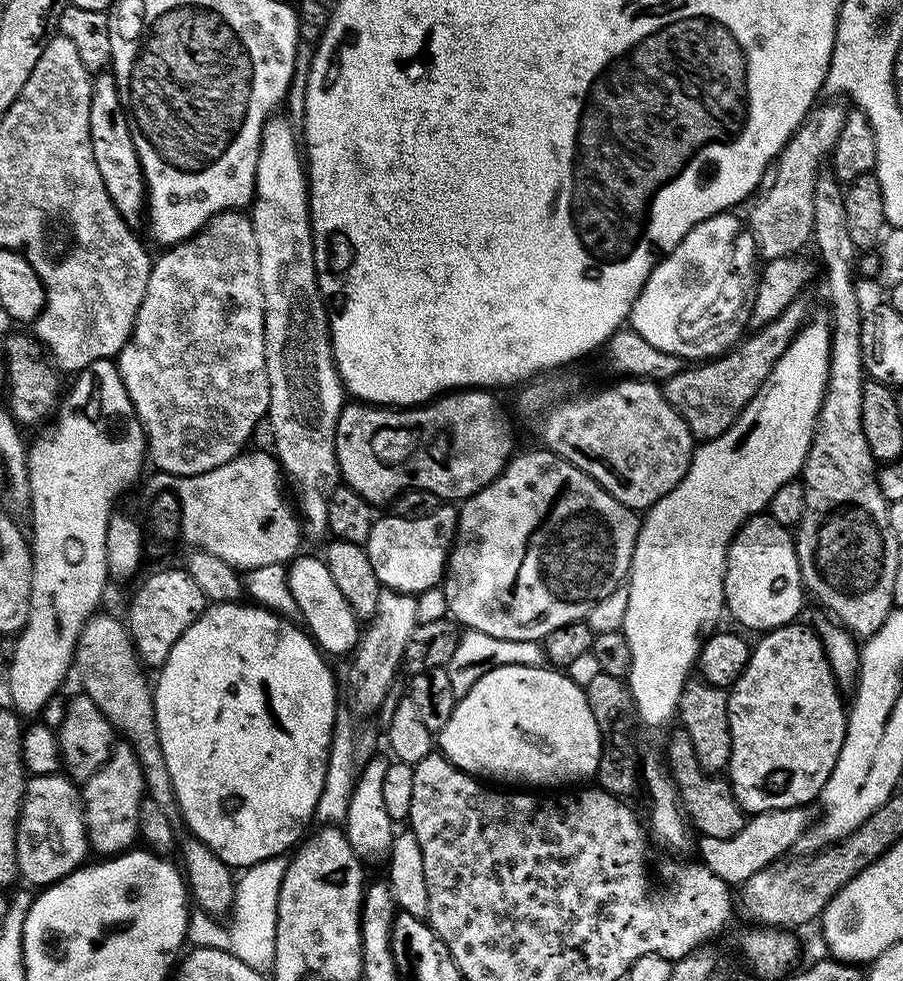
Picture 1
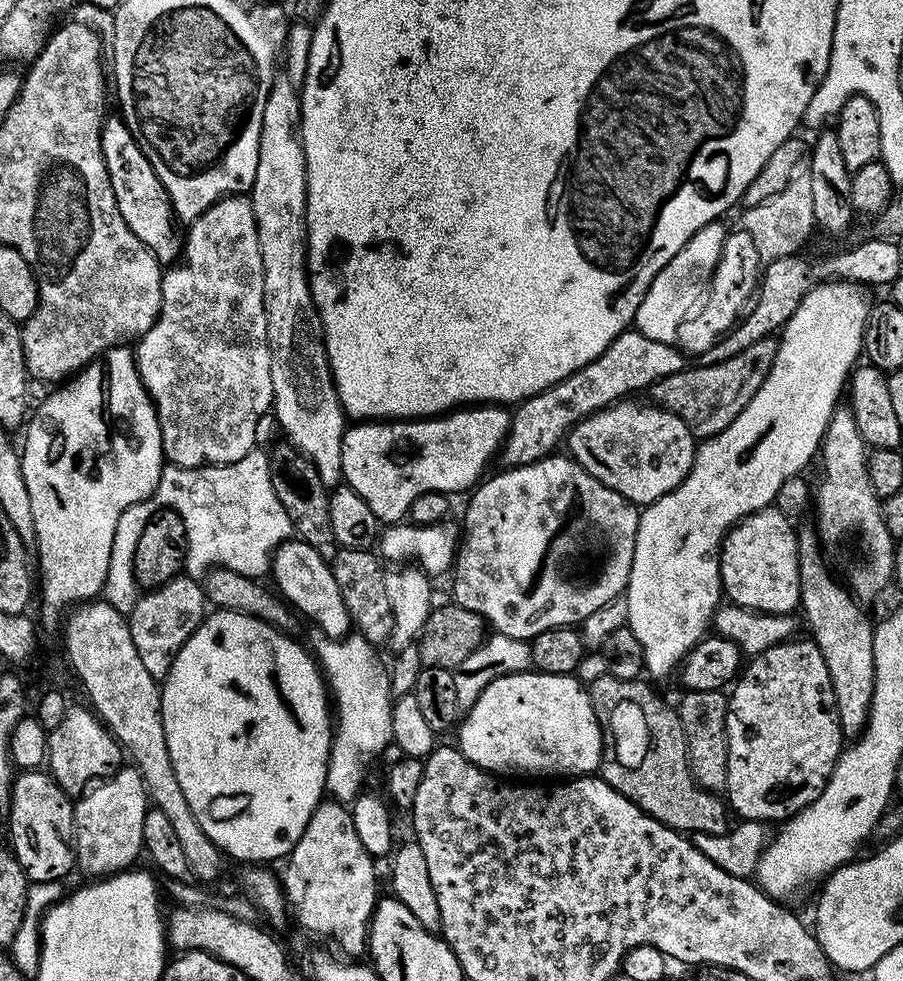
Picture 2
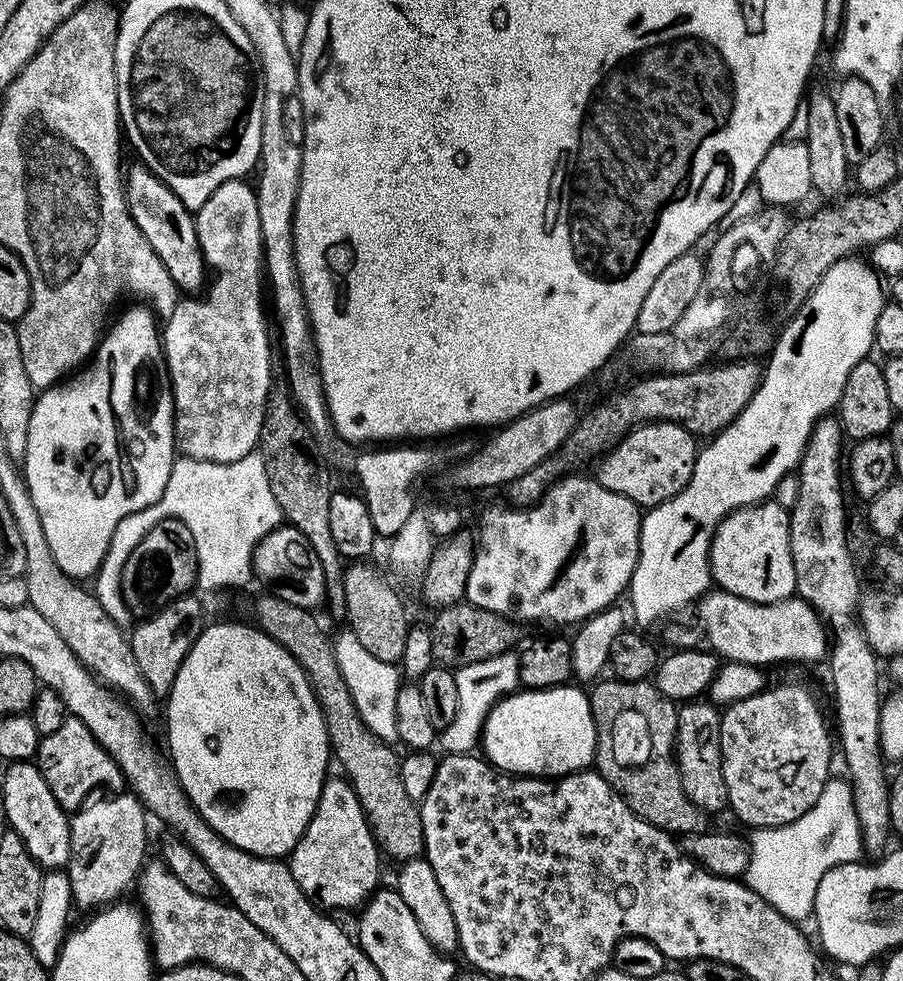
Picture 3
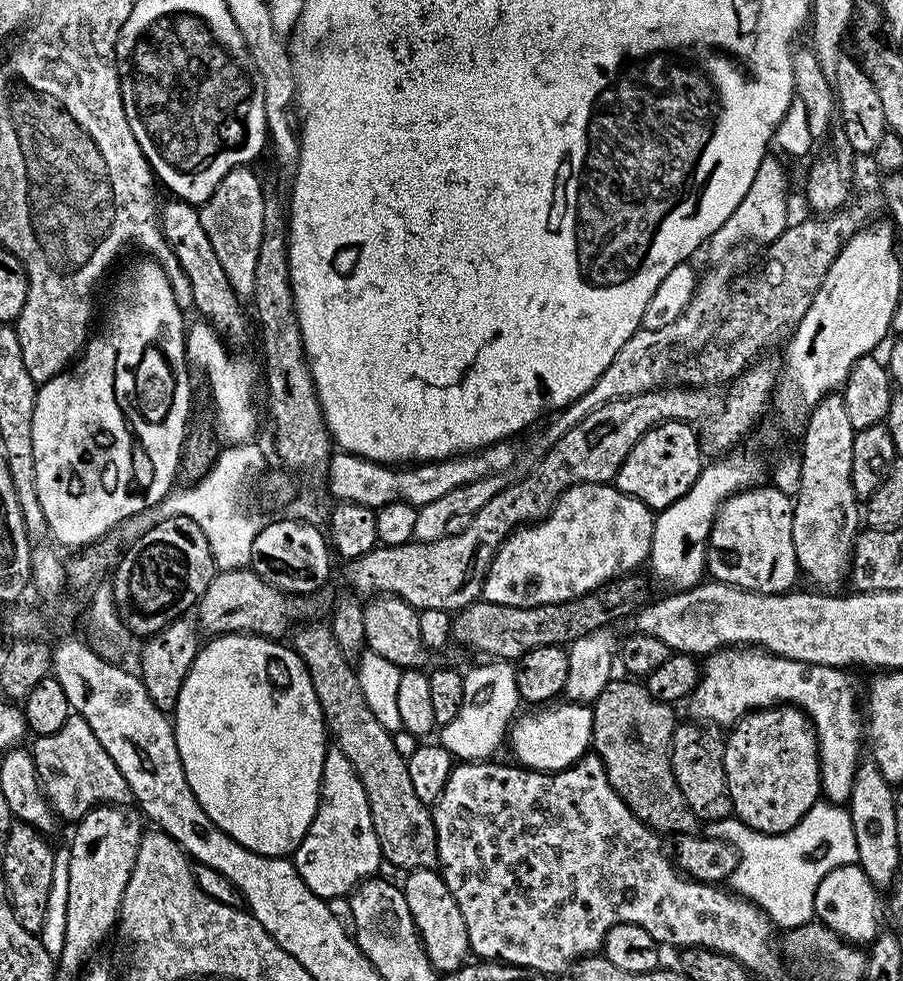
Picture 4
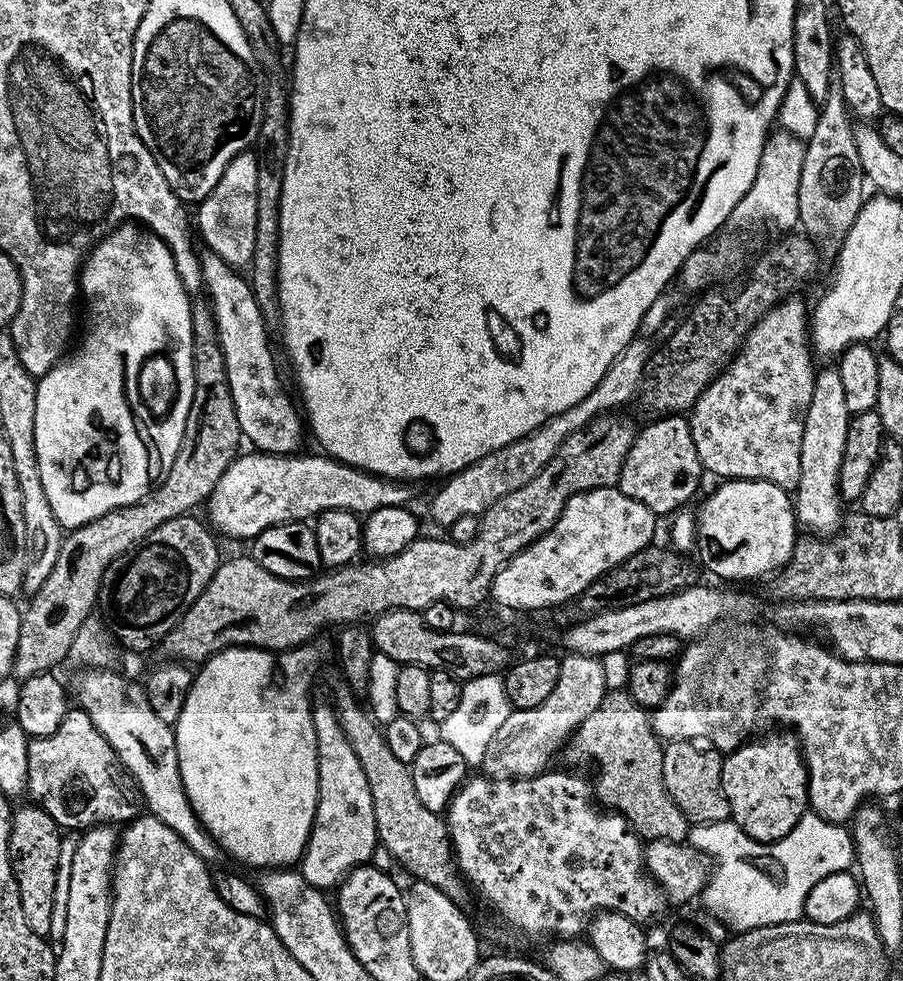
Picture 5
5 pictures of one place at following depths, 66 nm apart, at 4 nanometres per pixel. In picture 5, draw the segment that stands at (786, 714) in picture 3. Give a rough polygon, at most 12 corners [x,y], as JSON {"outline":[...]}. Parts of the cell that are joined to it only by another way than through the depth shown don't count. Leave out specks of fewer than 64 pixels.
{"outline":[[768,730],[727,753],[730,819],[763,844],[810,808],[795,735]]}

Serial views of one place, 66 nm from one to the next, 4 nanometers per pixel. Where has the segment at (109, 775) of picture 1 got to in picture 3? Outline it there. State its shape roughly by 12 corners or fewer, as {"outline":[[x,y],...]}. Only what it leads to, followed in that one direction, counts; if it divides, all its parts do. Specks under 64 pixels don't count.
{"outline":[[135,794],[71,817],[66,873],[77,909],[137,883],[149,820]]}

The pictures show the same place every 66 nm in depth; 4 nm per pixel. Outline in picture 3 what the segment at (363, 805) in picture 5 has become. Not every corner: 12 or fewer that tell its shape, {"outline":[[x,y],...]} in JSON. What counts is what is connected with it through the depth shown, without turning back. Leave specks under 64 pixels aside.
{"outline":[[329,775],[290,853],[321,909],[359,909],[382,852],[358,794]]}

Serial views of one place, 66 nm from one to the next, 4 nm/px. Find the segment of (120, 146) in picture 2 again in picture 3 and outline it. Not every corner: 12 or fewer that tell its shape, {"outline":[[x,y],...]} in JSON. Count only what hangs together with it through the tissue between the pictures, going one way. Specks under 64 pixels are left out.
{"outline":[[149,168],[124,174],[128,212],[177,289],[199,293],[196,217]]}

